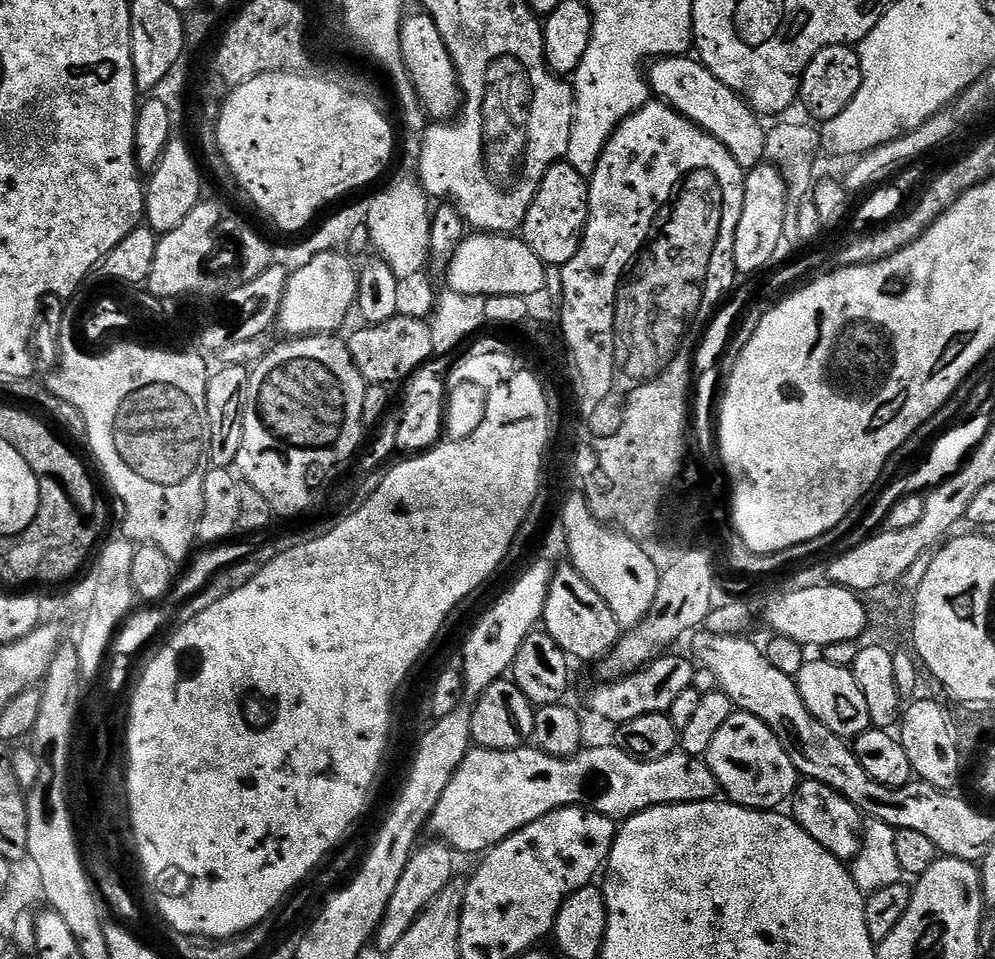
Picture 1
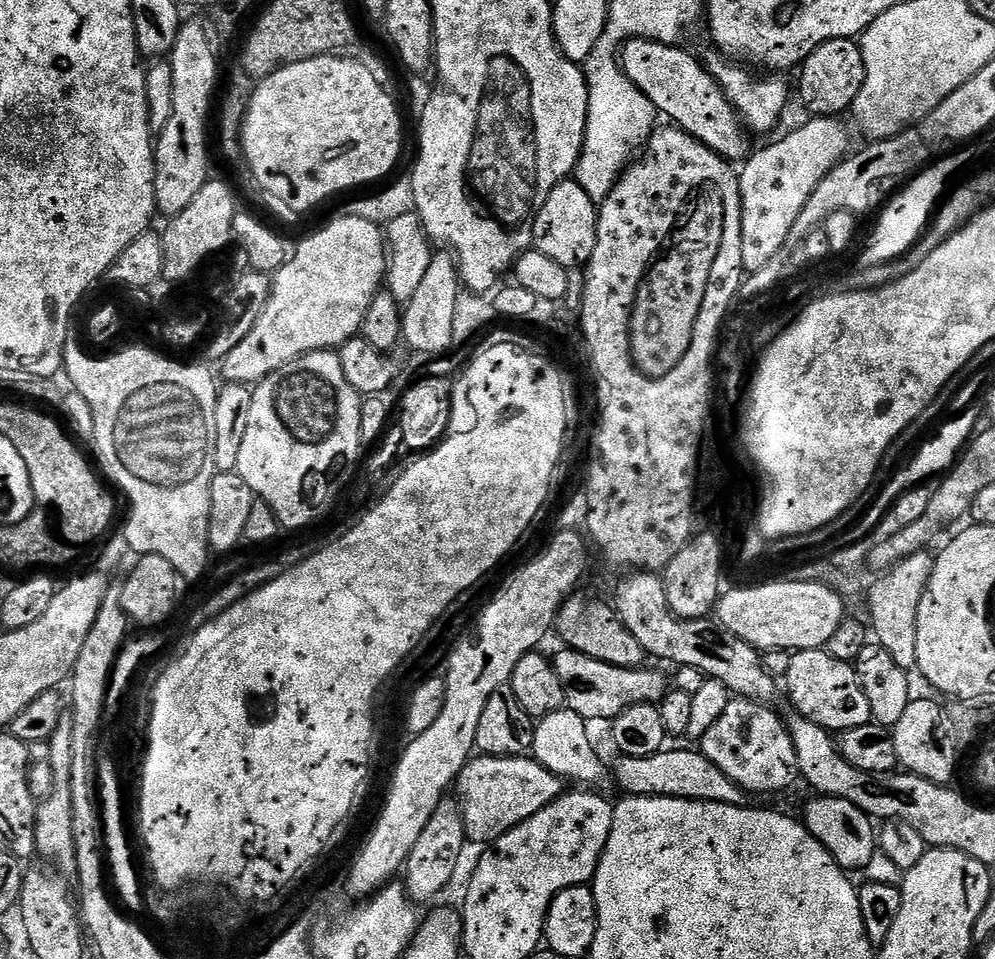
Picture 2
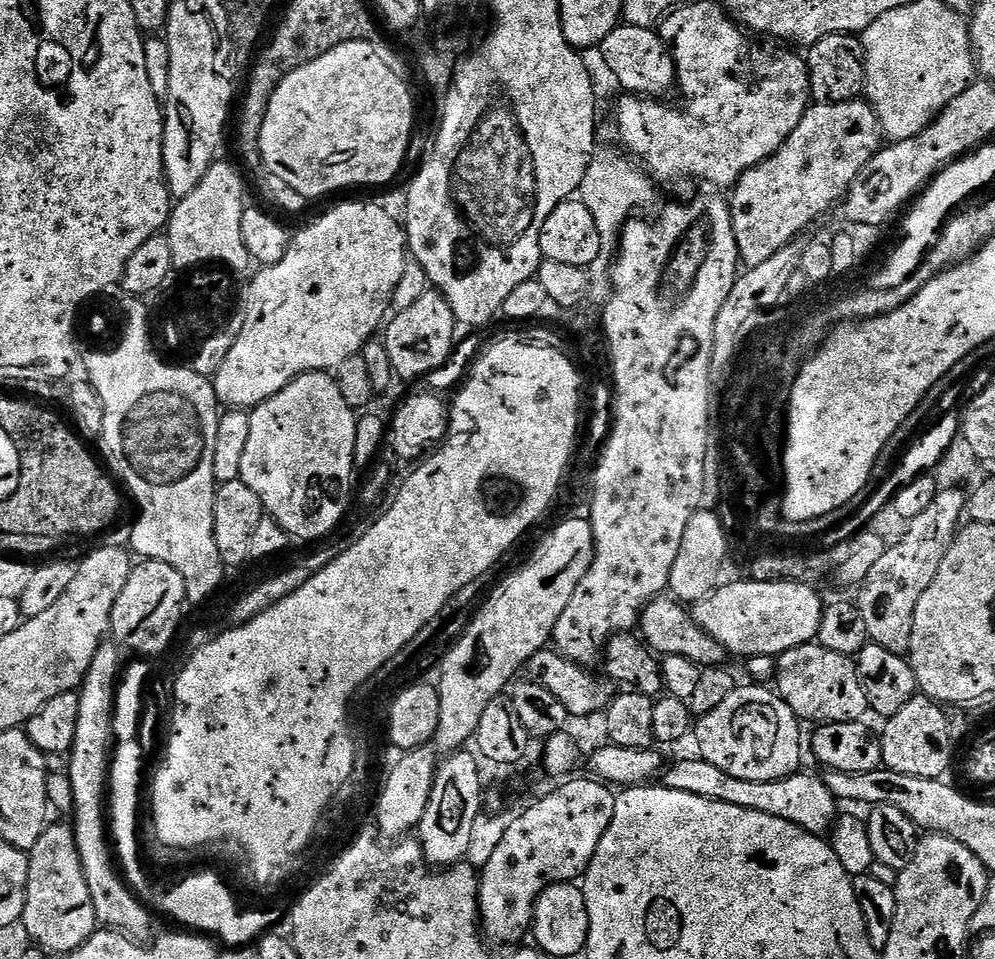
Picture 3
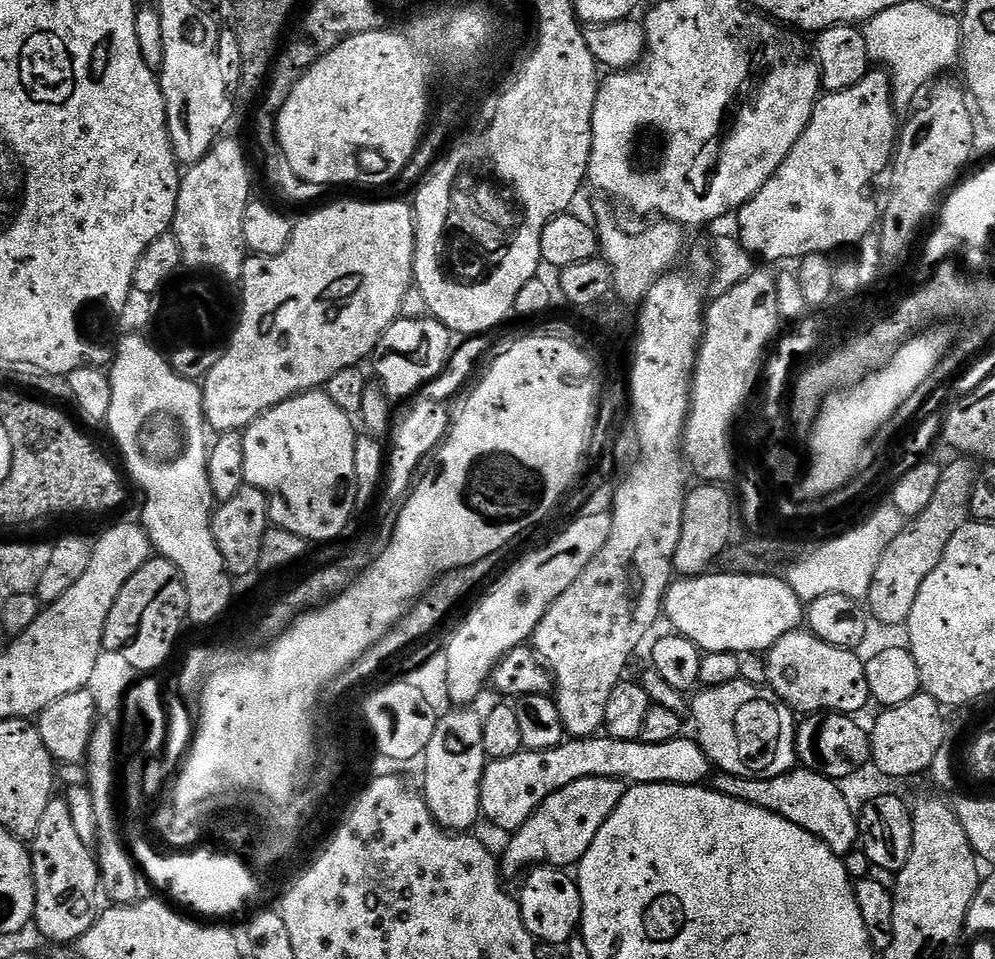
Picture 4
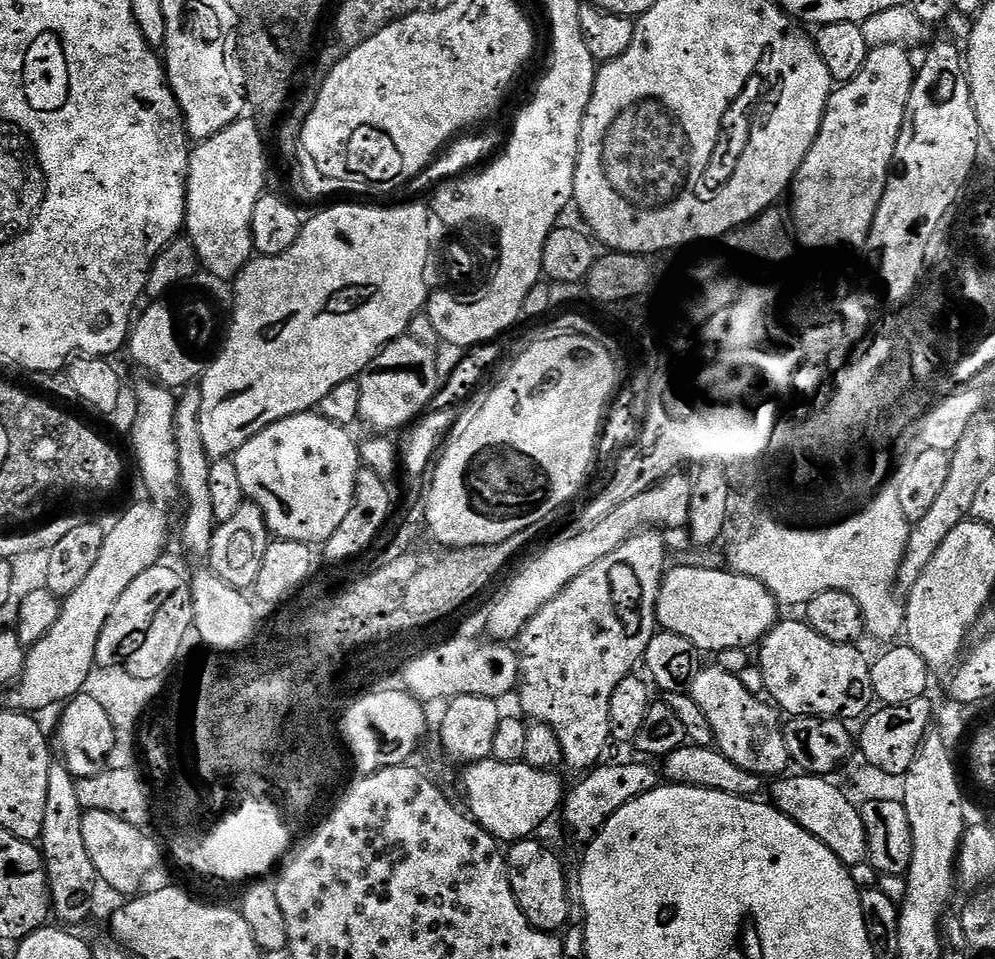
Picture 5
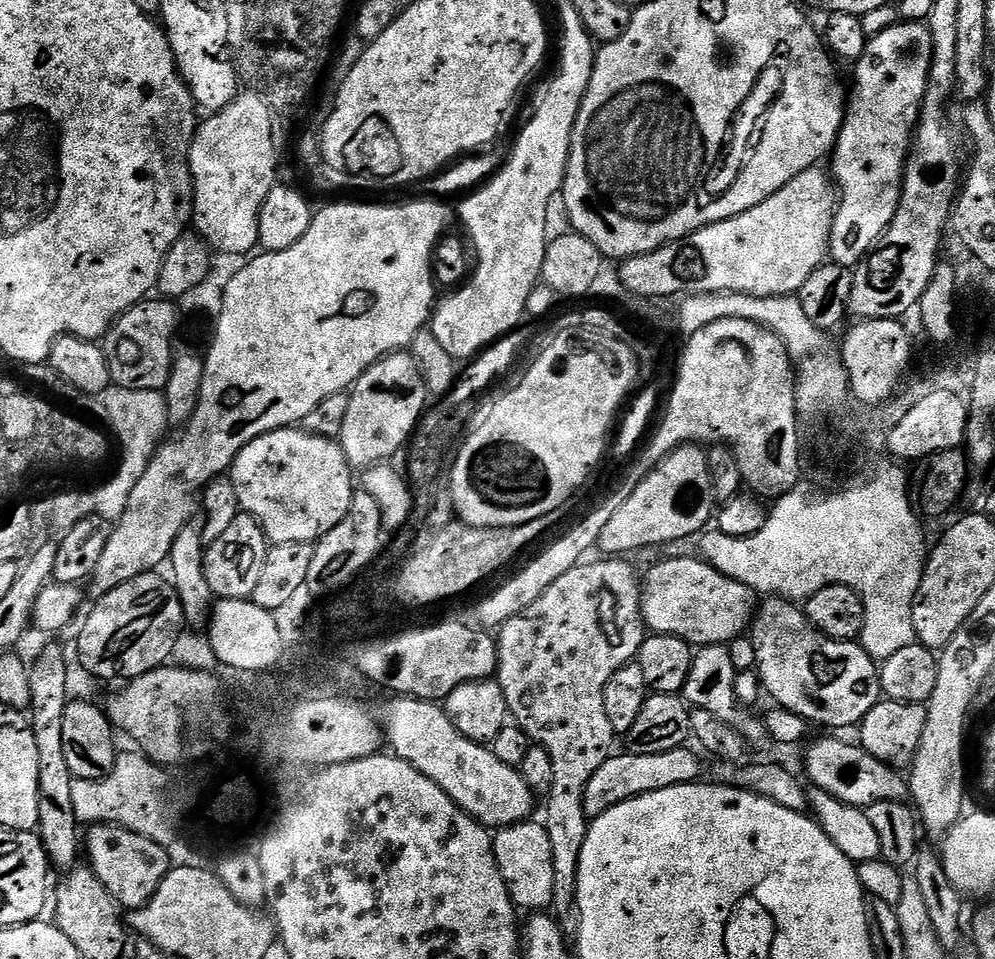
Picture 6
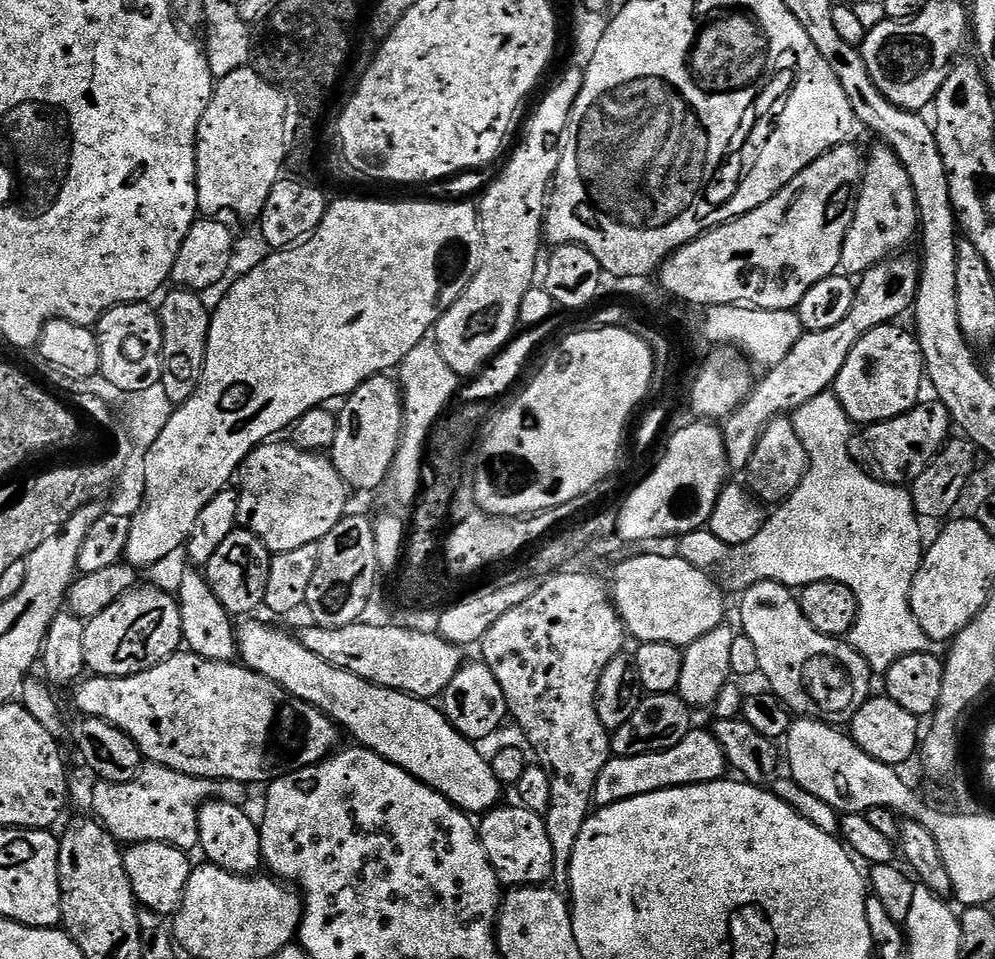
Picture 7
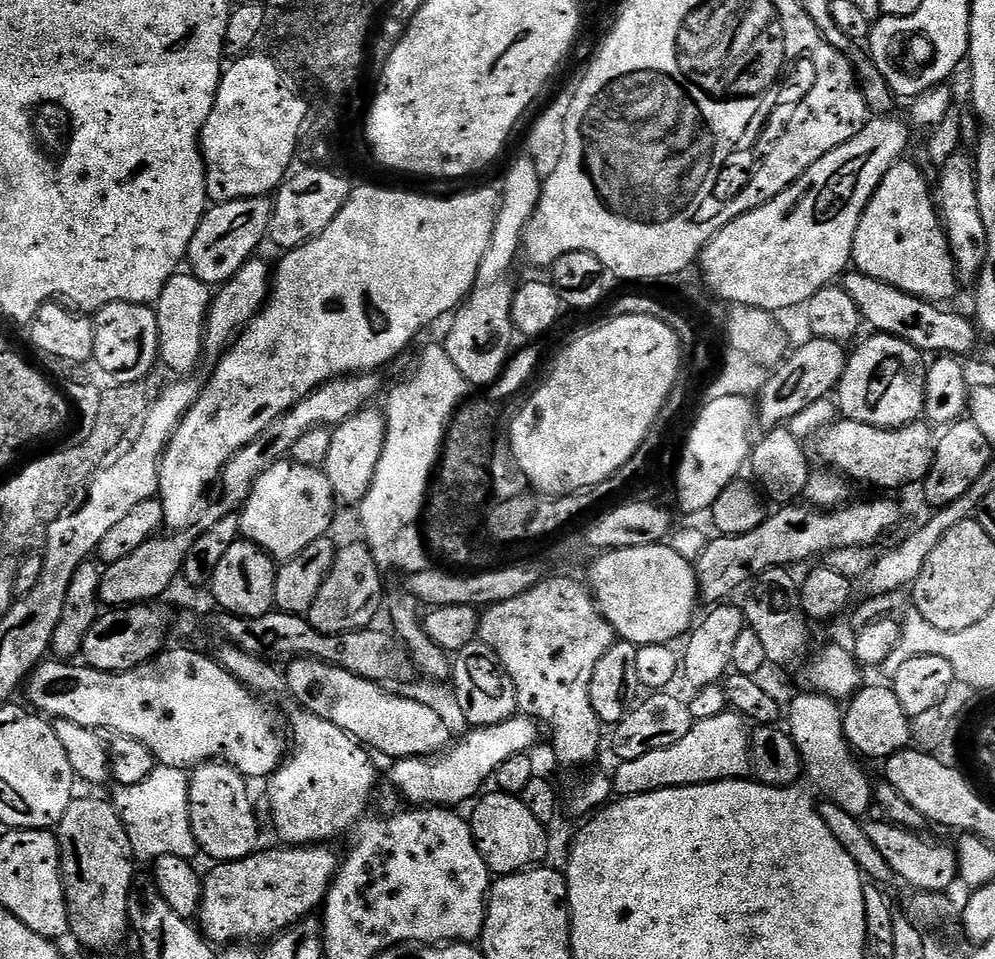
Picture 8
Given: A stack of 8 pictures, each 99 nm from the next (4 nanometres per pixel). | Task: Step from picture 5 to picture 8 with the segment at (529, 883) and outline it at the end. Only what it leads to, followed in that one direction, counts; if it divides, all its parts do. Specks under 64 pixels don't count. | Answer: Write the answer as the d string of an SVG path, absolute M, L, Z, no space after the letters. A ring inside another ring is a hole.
M501 790L481 795L475 801L470 823L472 837L493 877L509 876L545 863L548 856L549 829L530 814L523 799Z

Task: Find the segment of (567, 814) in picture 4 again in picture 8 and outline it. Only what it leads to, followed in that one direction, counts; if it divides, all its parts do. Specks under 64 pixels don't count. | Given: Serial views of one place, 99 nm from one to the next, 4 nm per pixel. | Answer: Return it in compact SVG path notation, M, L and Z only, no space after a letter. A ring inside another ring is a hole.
M729 710L718 718L706 718L693 723L690 734L682 742L674 742L666 750L654 750L642 758L617 763L616 773L610 776L611 785L617 797L640 796L643 792L658 792L661 788L687 788L689 784L715 784L717 780L739 780L750 772L749 729L744 729L745 721L736 712Z

